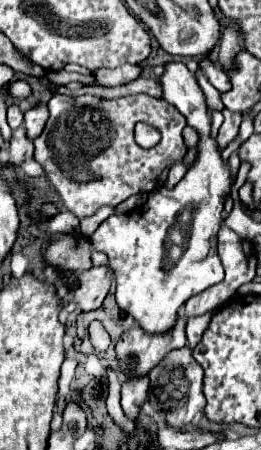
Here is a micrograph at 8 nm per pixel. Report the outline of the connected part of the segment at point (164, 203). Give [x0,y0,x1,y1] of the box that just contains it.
[91,62,231,334]

